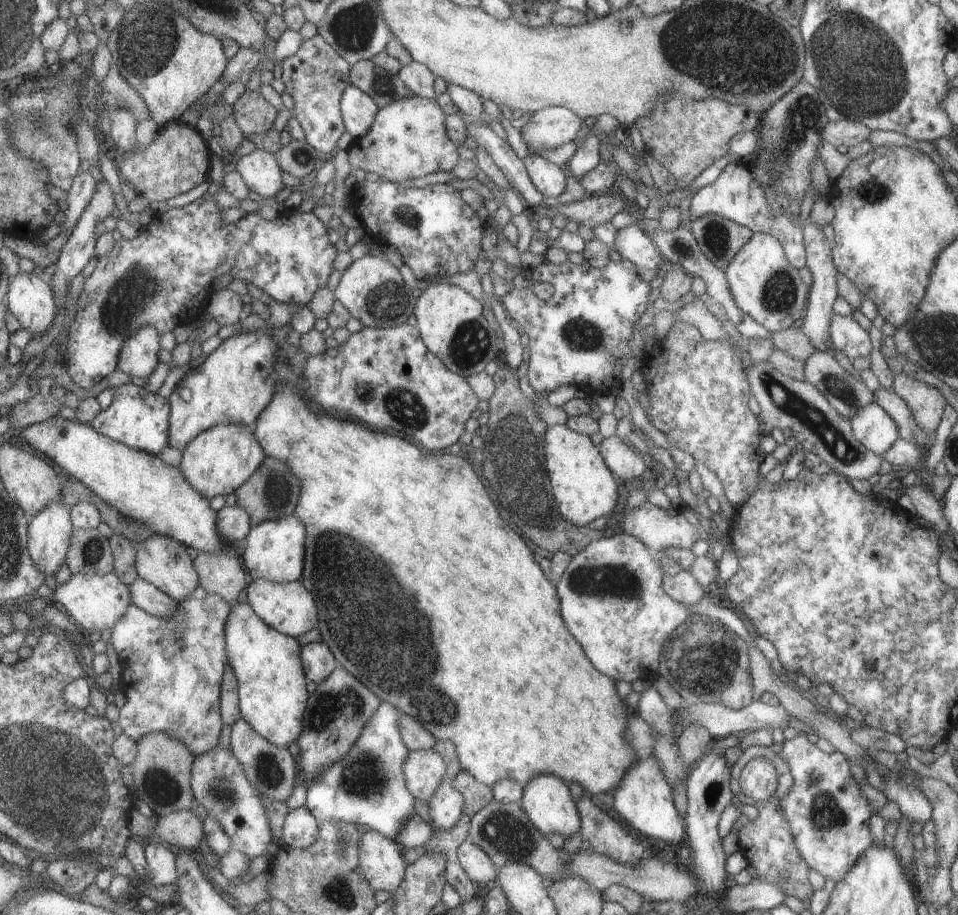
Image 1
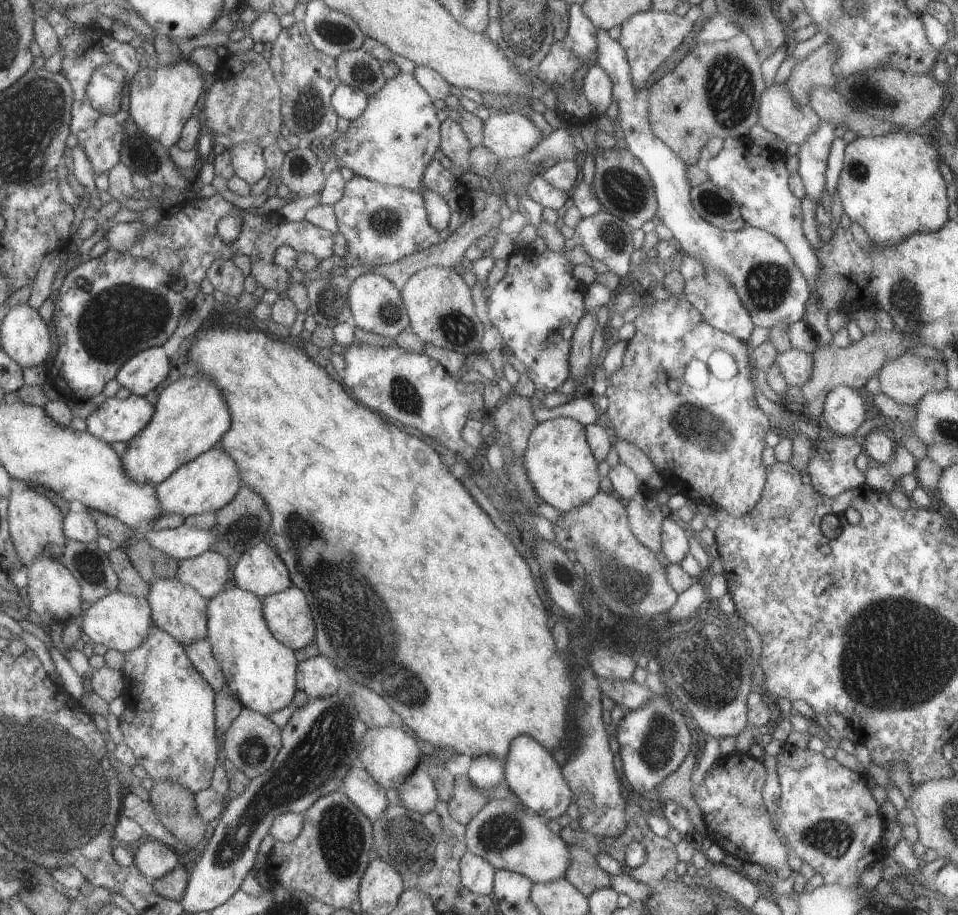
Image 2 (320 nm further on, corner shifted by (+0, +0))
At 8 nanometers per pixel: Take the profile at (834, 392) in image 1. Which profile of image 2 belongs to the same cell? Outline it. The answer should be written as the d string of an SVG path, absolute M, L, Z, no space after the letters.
M791 348L782 353L777 353L774 363L788 387L802 387L812 374L812 355L804 351Z

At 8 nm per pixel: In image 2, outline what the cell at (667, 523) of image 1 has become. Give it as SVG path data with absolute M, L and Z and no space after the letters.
M665 512L660 522L660 531L661 552L669 563L677 564L689 553L689 546L687 545L689 533L687 528L668 512Z

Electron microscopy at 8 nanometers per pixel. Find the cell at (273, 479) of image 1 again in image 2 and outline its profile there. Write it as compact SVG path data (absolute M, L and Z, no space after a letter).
M241 485L235 496L219 510L214 512L214 543L208 546L209 551L220 554L227 561L227 566L231 571L234 564L239 560L241 553L255 546L259 541L263 541L265 531L269 526L271 515L265 506L265 501L249 487Z

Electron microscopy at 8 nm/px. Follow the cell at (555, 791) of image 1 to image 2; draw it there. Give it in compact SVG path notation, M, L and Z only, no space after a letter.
M520 734L510 742L503 772L503 782L520 800L523 808L544 820L553 820L561 816L567 810L569 802L573 800L571 789L551 751L527 735Z

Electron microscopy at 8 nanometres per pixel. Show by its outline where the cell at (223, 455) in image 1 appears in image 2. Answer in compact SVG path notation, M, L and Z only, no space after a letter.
M215 446L174 470L165 480L154 486L156 499L163 514L178 514L187 520L204 512L215 512L225 506L242 485L235 463L219 446Z

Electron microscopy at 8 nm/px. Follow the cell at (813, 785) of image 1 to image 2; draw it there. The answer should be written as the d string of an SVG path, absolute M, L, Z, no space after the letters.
M789 743L781 744L781 751L775 755L776 773L780 784L779 807L776 811L779 830L786 839L785 845L793 854L815 870L823 885L838 884L855 889L859 875L866 866L880 863L887 851L881 845L881 832L885 820L879 812L879 805L865 787L863 776L827 759L809 749L799 749Z

